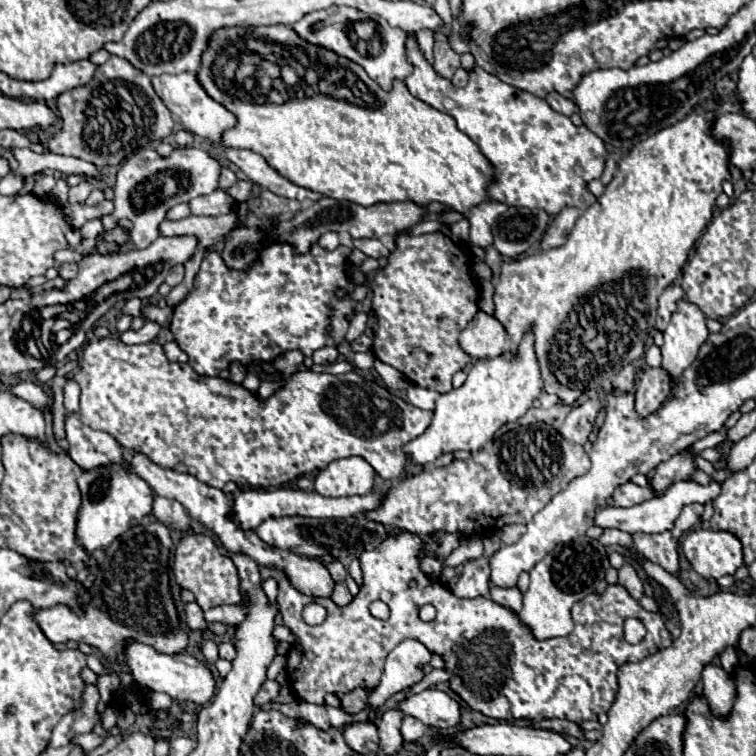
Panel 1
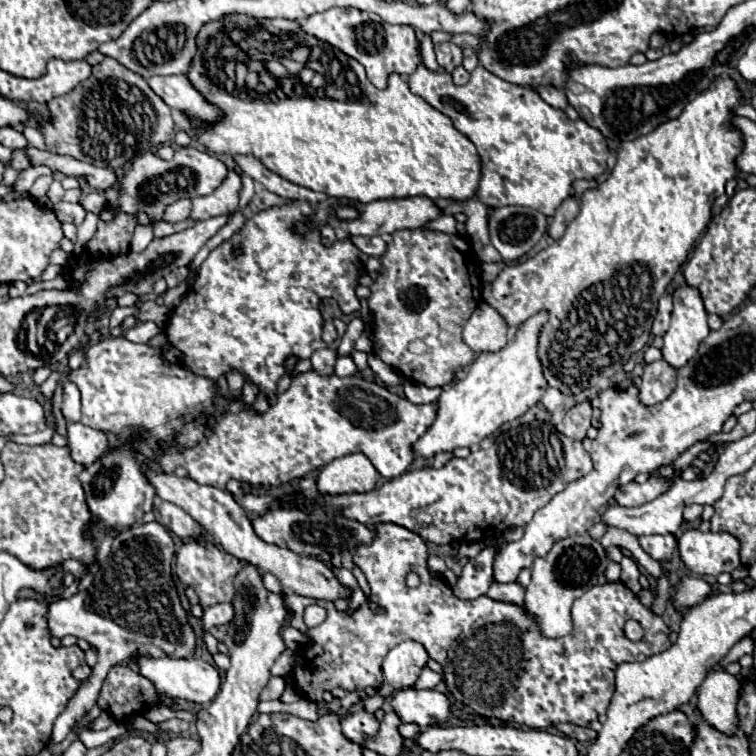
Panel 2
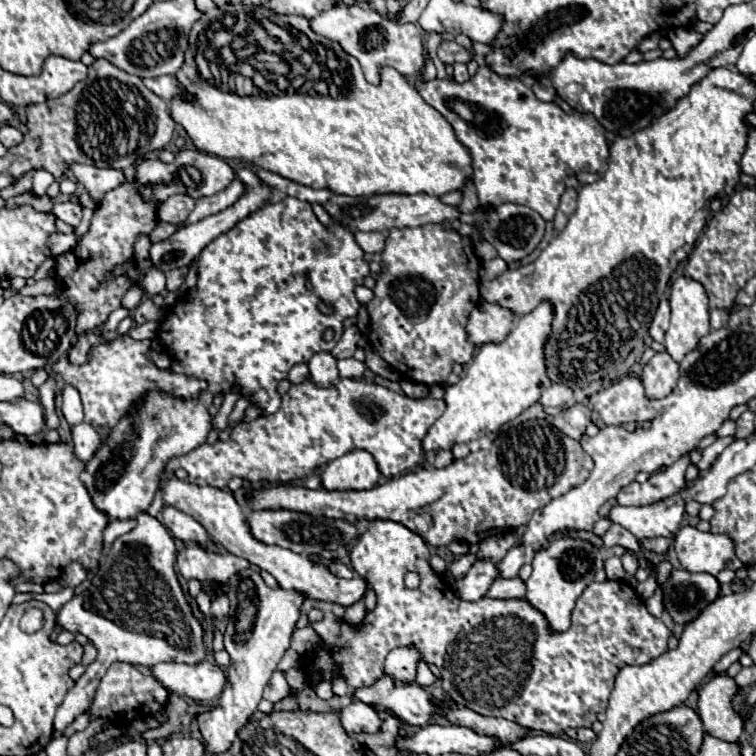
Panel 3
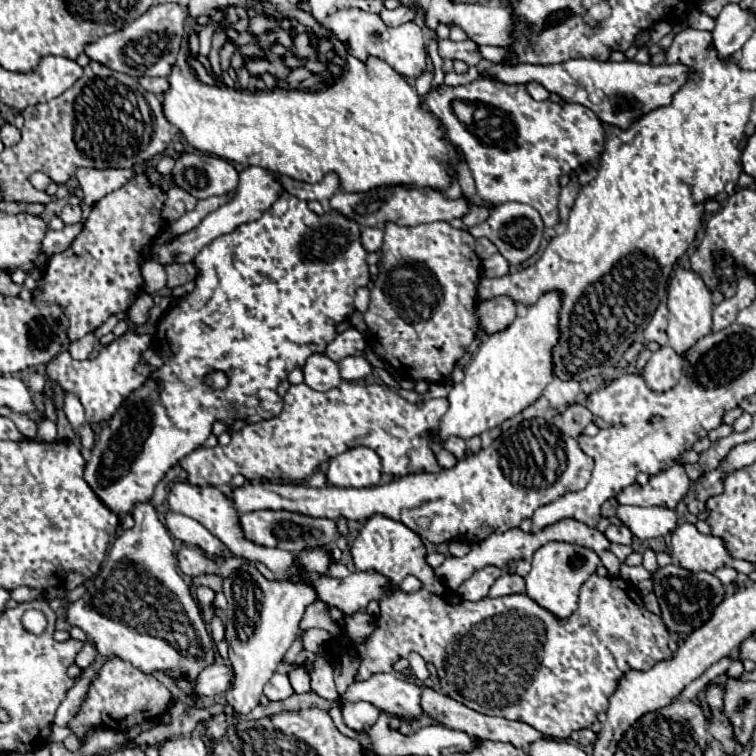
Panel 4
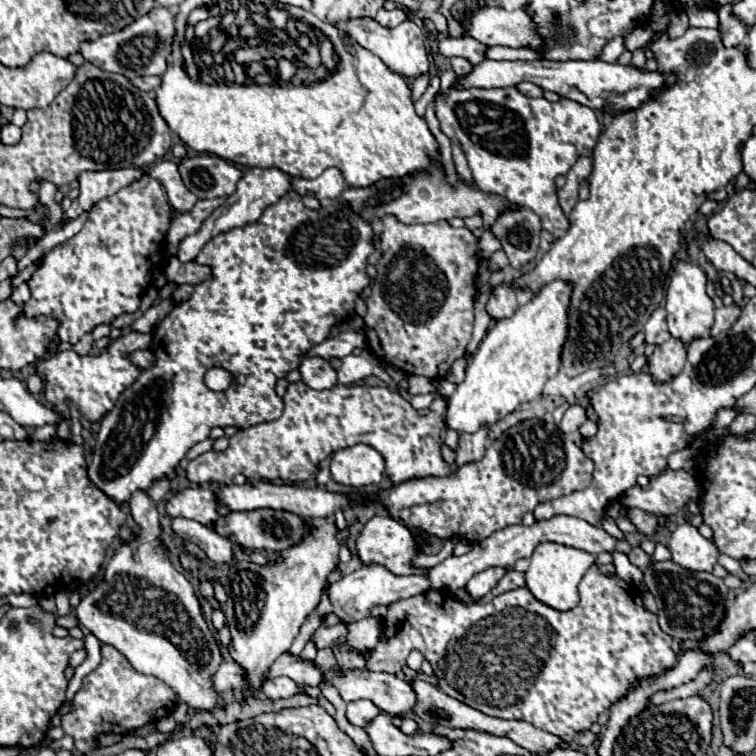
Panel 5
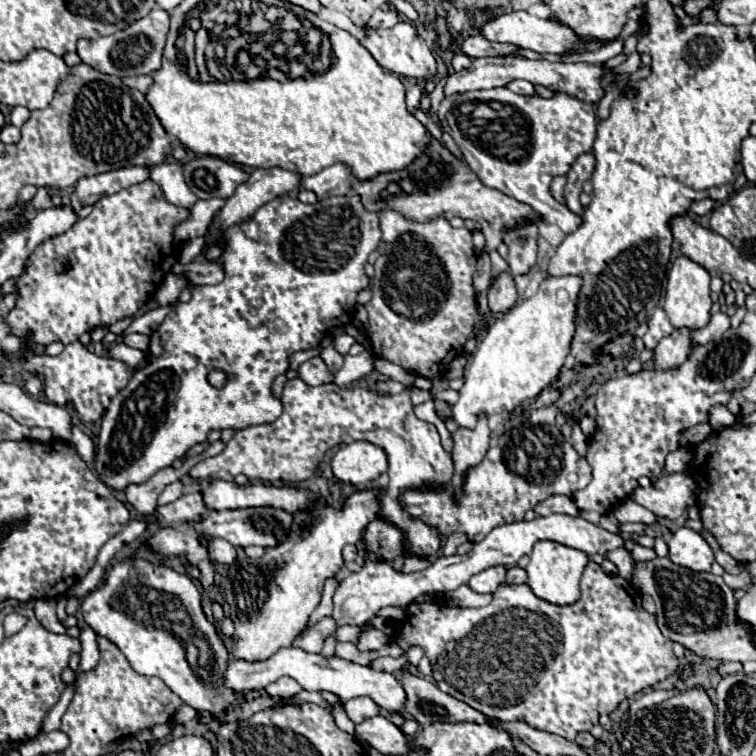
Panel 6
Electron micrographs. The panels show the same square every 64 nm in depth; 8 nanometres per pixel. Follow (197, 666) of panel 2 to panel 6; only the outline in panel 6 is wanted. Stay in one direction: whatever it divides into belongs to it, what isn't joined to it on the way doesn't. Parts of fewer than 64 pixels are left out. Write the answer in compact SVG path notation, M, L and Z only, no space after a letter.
M294 646L282 648L280 652L276 652L276 656L272 656L272 660L266 660L260 664L248 664L246 660L230 660L228 668L224 670L224 686L230 690L236 690L236 692L262 690L270 682L274 682L282 676L294 678L304 690L310 690L310 692L328 690L328 692L336 694L342 702L350 700L350 698L368 696L380 708L384 708L388 712L400 712L406 704L406 692L394 674L378 672L378 670L372 670L370 666L360 666L360 664L354 664L354 662L348 662L348 660L342 660L336 656L324 658L320 654L308 654L302 648L294 648Z

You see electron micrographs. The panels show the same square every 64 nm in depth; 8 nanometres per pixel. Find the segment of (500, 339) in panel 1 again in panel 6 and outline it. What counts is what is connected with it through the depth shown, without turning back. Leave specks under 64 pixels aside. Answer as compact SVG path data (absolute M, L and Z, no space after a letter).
M500 274L488 292L488 306L492 314L504 314L512 310L516 306L516 300L518 300L518 292L516 292L512 276Z

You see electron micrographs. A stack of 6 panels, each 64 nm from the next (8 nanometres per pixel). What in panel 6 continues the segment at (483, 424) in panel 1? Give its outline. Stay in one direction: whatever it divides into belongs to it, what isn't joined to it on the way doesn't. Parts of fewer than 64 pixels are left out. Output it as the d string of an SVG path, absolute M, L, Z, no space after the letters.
M562 276L562 278L544 278L540 290L516 304L506 314L498 316L478 340L476 352L472 354L472 364L466 368L464 386L460 388L460 398L452 404L452 420L460 428L474 428L480 414L492 416L500 412L512 412L522 400L534 400L558 374L564 366L572 332L574 332L574 312L576 312L576 296L580 290L580 278Z

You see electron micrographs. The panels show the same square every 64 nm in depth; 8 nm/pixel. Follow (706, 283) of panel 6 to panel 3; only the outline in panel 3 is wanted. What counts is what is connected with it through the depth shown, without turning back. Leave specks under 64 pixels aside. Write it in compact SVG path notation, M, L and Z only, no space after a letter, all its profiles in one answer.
M680 276L672 282L672 292L670 292L670 306L672 306L672 320L670 328L666 332L666 352L676 360L682 362L688 352L692 352L700 338L710 332L710 322L708 322L708 298L702 288L702 284Z

